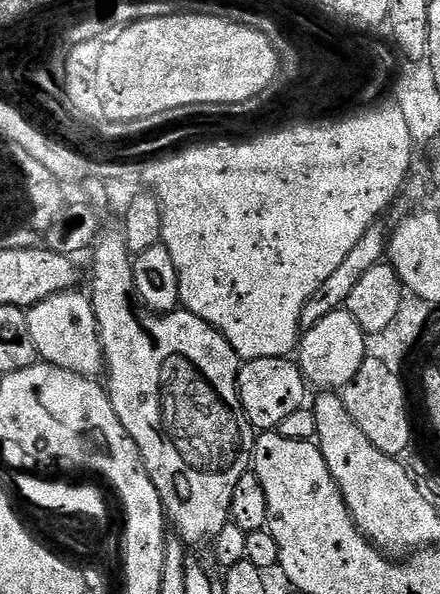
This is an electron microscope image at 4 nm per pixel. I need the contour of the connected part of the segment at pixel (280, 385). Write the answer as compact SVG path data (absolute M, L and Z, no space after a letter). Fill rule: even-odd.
M260 357L245 360L239 366L238 396L255 432L277 431L280 421L286 420L291 413L303 410L307 406L306 390L308 384L302 376L302 368L293 358Z

